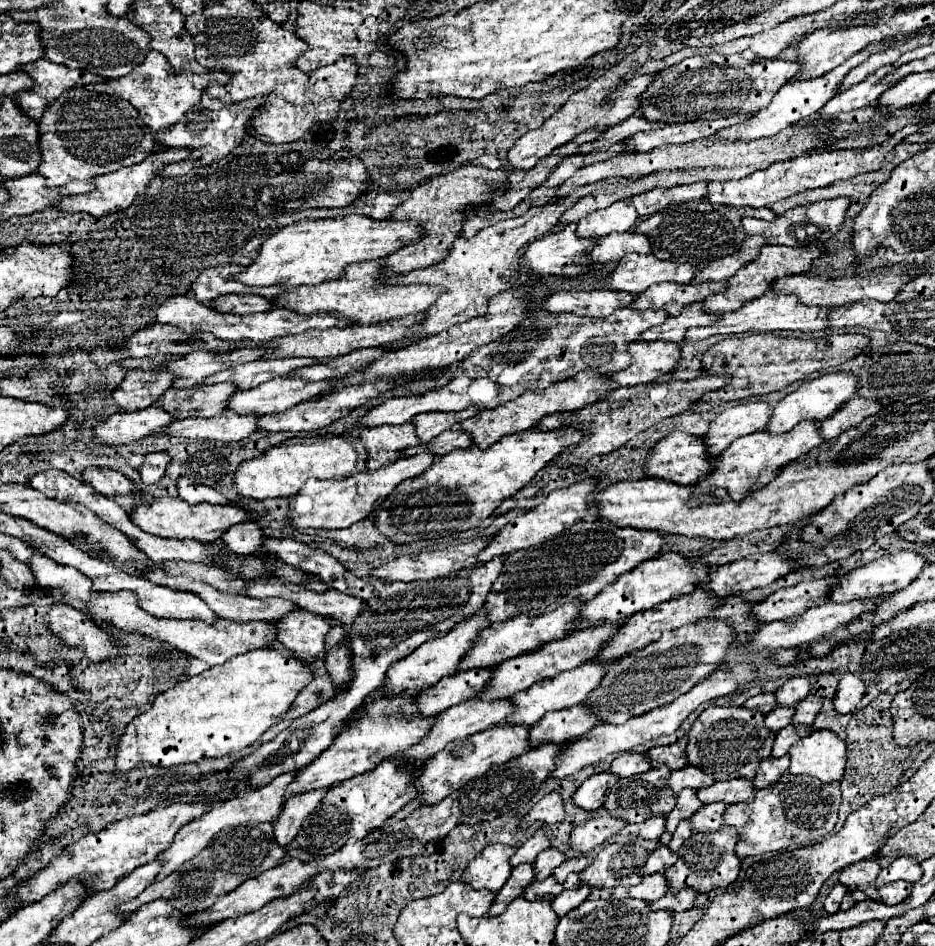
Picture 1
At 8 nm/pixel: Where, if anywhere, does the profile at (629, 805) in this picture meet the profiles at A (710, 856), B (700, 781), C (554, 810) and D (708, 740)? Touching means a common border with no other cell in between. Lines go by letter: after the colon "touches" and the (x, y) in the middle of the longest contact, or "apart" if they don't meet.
A: apart
B: touches (668, 784)
C: apart
D: apart

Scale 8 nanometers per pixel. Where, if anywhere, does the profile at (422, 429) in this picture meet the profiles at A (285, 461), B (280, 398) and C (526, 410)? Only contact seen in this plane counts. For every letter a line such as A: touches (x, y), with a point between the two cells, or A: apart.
A: apart
B: apart
C: touches (468, 418)

